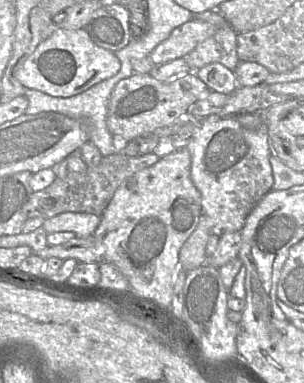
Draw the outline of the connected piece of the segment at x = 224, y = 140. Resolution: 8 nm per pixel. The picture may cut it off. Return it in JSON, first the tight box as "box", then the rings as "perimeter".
{"box":[187,116,274,233],"perimeter":[[[237,116],[223,117],[215,121],[199,121],[197,122],[197,126],[194,129],[193,134],[188,139],[187,149],[191,154],[191,179],[201,193],[202,213],[204,217],[210,221],[213,231],[218,231],[220,233],[241,231],[253,208],[269,191],[272,190],[274,183],[273,172],[270,163],[270,141],[265,124],[258,129],[247,129],[239,122]]]}

